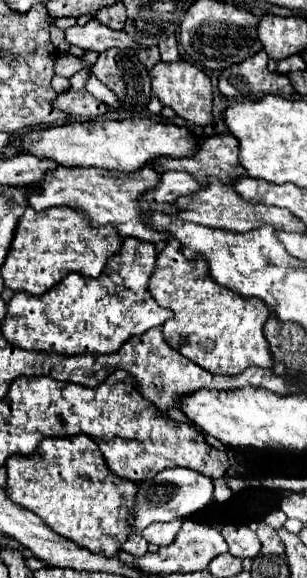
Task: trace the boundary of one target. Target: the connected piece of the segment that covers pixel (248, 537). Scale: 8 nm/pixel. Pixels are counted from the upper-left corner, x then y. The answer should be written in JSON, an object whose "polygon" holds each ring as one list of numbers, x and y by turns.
{"polygon":[[228,524,222,528,222,536,230,546,230,554,236,558,254,558,260,554,260,540,248,526]]}

